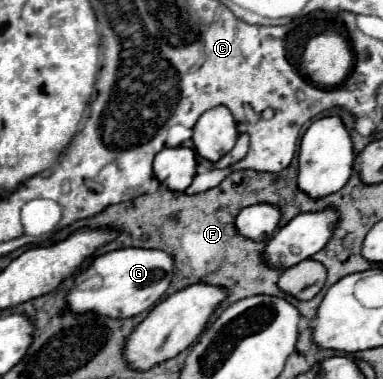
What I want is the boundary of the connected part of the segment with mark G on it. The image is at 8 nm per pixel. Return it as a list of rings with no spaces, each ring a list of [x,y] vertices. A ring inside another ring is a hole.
[[[122,248],[96,256],[90,266],[76,274],[72,288],[66,294],[72,314],[100,314],[106,318],[132,318],[150,310],[166,292],[172,280],[172,258],[162,250]]]

